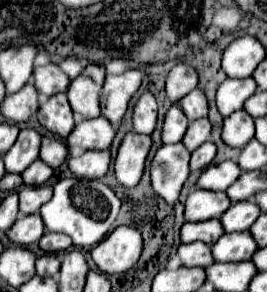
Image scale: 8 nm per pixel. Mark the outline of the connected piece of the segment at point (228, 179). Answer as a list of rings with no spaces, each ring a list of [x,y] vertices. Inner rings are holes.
[[[224,161],[220,165],[210,165],[198,177],[196,187],[206,189],[206,191],[226,191],[240,177],[240,173],[242,171],[234,161]]]

